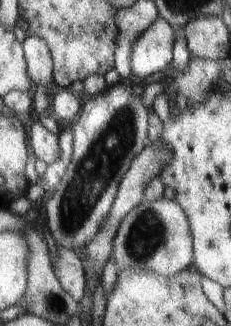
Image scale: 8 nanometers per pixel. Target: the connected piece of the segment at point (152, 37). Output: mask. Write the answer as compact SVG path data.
M161 16L134 43L133 73L144 80L156 72L165 71L173 62L175 42L174 28Z

